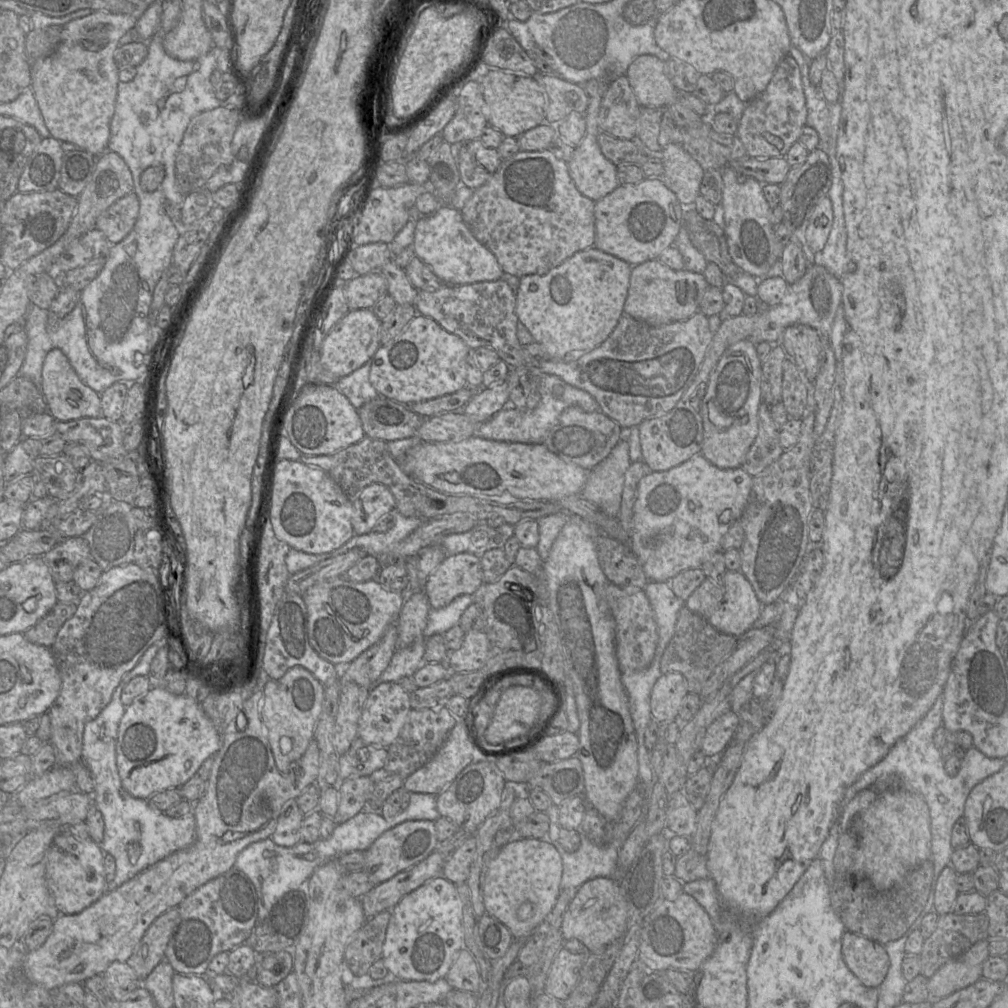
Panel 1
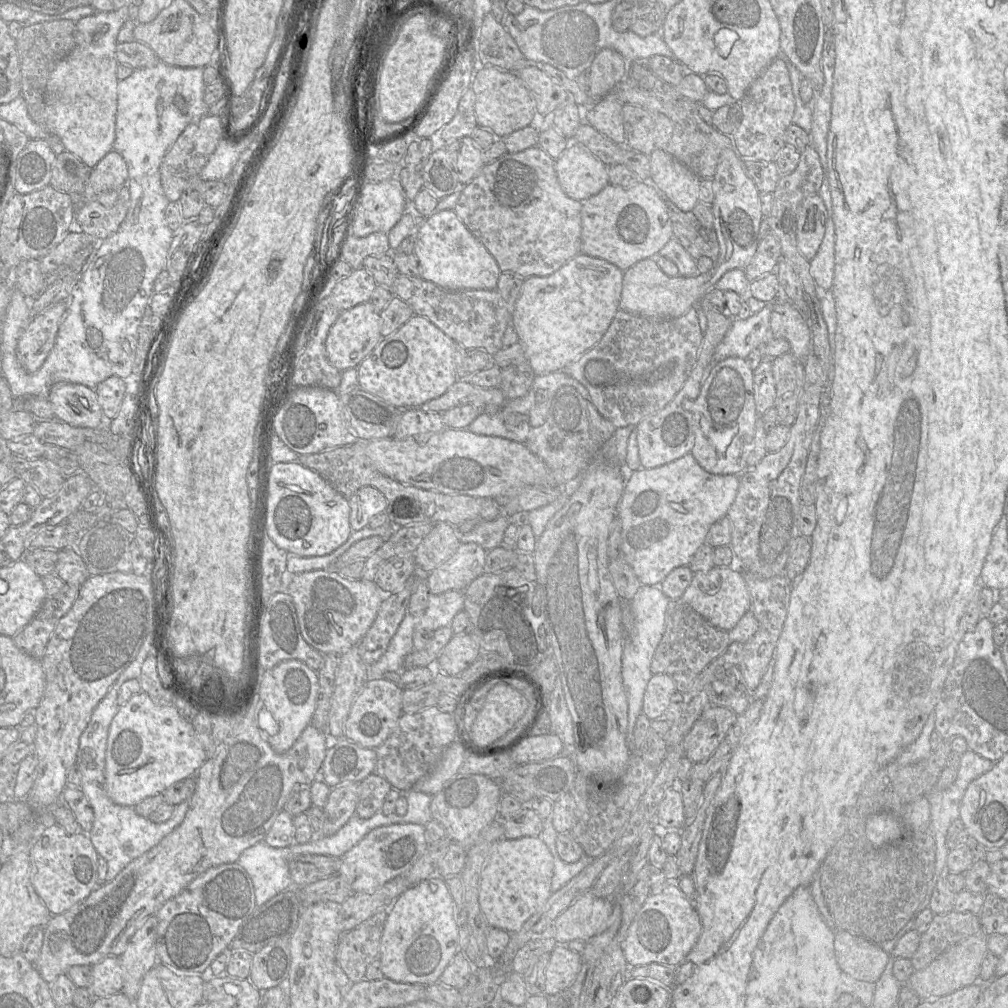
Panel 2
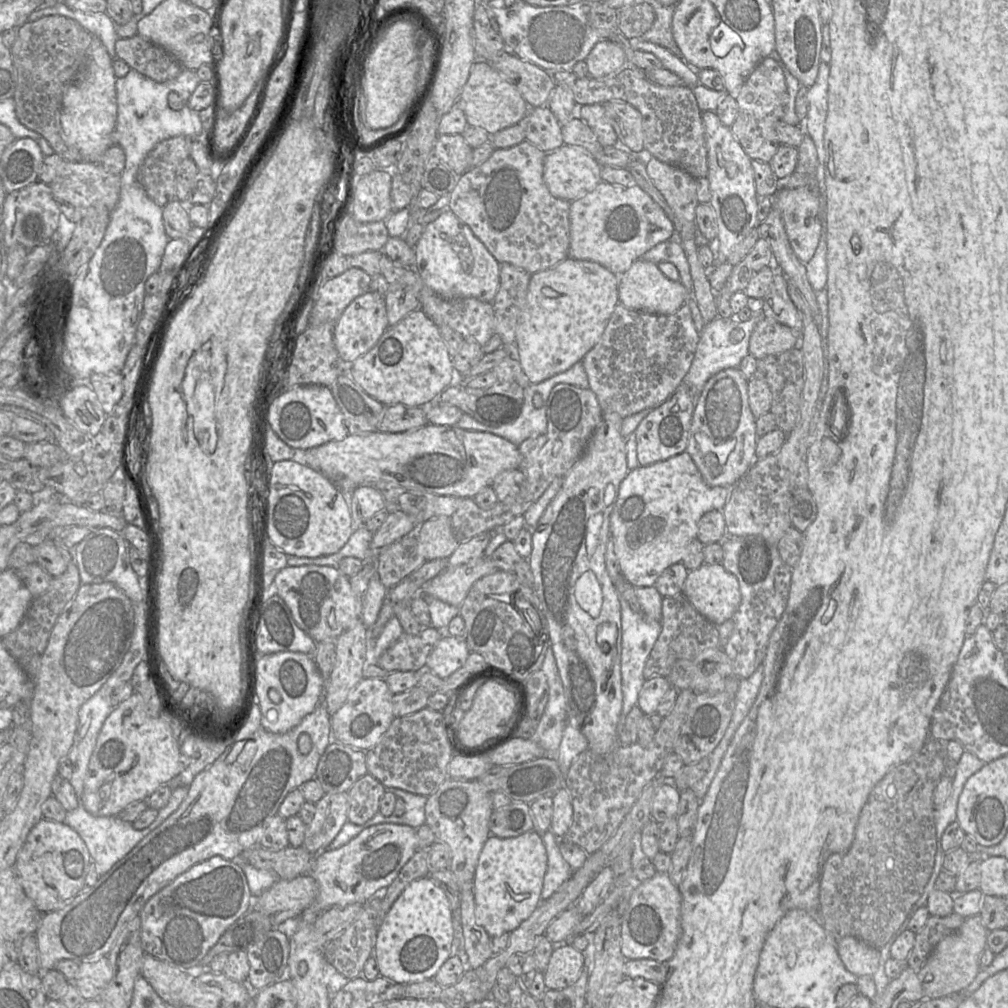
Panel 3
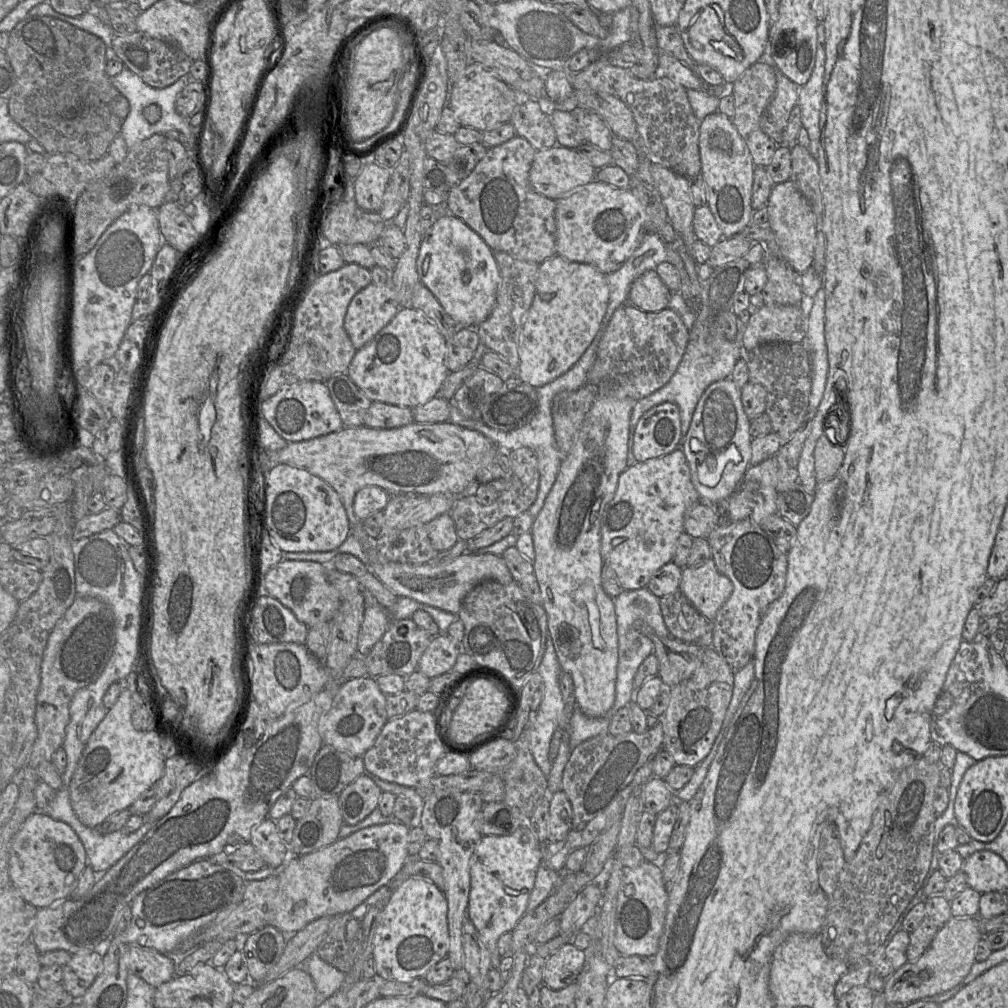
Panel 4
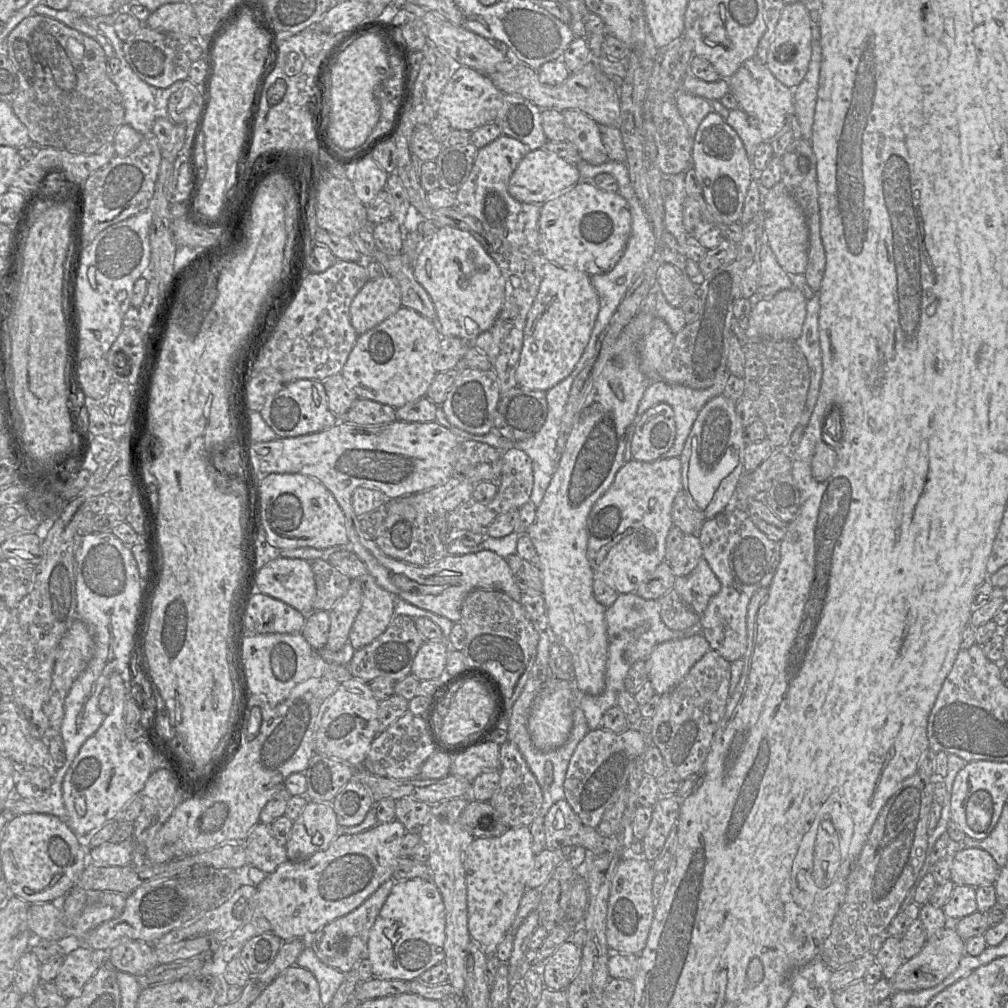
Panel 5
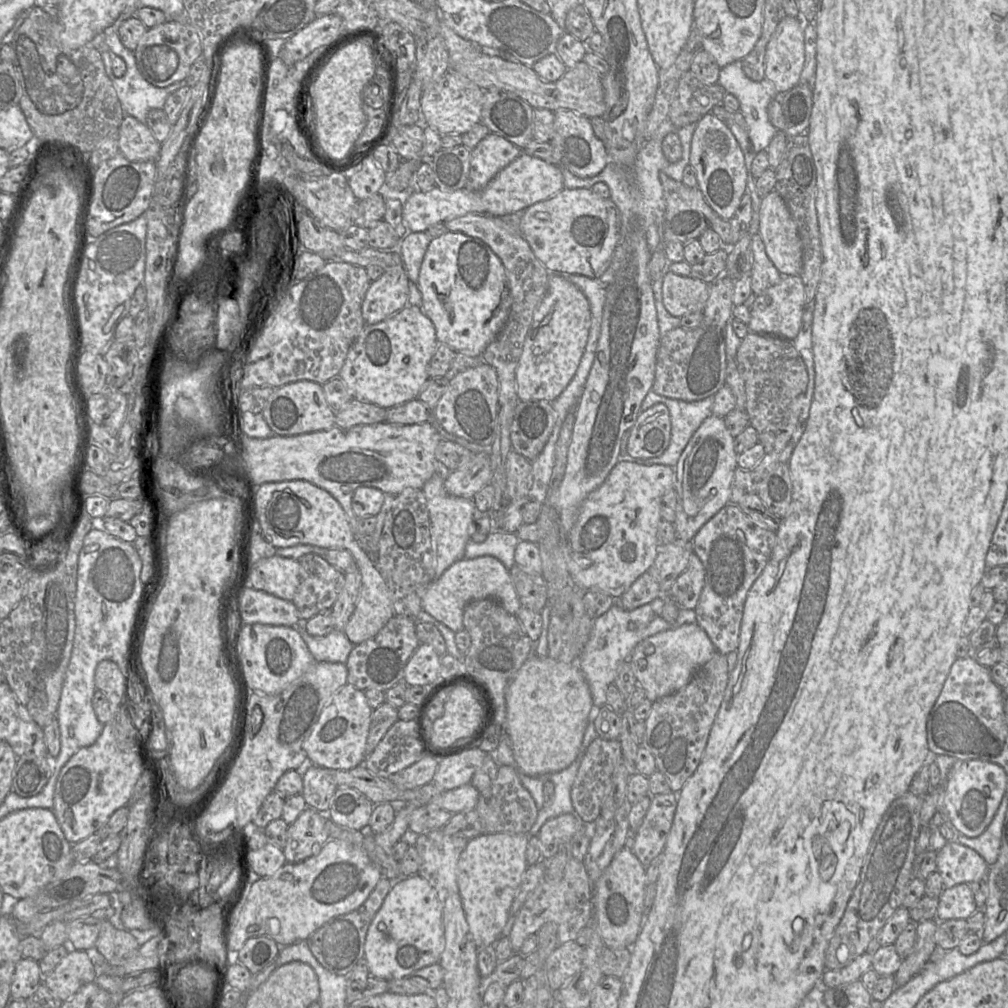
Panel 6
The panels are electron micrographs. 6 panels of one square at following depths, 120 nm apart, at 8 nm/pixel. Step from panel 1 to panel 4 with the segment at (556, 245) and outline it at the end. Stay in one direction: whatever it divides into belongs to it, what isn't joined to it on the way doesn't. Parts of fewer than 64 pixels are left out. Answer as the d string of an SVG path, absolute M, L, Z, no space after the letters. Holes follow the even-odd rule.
M521 136L488 148L472 172L447 194L448 212L464 221L493 251L541 264L556 255L556 200L537 193L529 181L536 149Z

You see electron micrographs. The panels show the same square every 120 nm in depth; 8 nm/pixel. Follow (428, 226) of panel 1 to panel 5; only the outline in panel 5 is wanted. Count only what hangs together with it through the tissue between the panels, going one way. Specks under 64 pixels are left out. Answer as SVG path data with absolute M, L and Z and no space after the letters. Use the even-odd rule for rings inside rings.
M444 226L438 228L438 230L432 235L429 239L423 239L423 244L419 249L414 261L413 261L413 273L416 280L424 287L424 289L429 294L437 313L437 325L439 328L439 332L442 337L457 337L460 338L470 344L474 342L476 337L481 334L482 332L489 329L494 321L496 320L497 316L500 313L503 301L504 301L504 281L501 274L501 271L495 262L495 260L489 255L489 253L484 249L482 244L474 238L469 232L454 228L451 226ZM464 280L468 280L467 287L462 287L462 283Z

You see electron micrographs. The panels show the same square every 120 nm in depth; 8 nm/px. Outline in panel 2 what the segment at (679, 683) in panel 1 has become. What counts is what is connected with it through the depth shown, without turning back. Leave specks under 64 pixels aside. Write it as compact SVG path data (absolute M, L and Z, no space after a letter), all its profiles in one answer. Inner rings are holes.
M653 674L644 693L642 713L650 720L662 718L676 691L676 683L670 675Z

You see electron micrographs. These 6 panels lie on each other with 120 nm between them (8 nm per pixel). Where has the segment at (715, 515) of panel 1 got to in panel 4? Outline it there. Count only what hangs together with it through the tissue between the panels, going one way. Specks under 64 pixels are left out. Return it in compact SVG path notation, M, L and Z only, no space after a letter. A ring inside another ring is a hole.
M681 448L662 457L637 462L621 473L616 493L607 504L601 519L601 554L604 563L609 564L615 571L623 590L646 587L653 574L672 561L676 541L685 532L685 511L700 499L692 483L690 468Z

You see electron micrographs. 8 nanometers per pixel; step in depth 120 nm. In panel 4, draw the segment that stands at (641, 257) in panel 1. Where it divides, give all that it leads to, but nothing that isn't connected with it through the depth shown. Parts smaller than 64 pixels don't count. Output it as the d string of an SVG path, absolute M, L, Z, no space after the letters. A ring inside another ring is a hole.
M593 180L556 200L556 255L589 264L608 275L618 270L639 247L648 232L657 233L667 244L678 237L668 221L663 228L650 229L650 219L630 189L620 189Z

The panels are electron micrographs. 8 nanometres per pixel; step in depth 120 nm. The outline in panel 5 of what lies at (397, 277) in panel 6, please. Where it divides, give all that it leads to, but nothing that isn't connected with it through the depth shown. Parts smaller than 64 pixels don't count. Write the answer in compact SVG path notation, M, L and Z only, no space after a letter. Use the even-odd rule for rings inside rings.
M389 275L369 279L350 305L350 321L358 335L373 329L402 307L397 282Z

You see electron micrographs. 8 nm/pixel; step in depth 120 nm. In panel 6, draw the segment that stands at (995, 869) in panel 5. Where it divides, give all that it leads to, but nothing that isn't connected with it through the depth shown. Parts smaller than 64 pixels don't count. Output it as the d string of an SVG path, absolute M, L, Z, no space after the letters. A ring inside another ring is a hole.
M954 840L937 851L936 865L945 888L986 878L990 867L974 849Z

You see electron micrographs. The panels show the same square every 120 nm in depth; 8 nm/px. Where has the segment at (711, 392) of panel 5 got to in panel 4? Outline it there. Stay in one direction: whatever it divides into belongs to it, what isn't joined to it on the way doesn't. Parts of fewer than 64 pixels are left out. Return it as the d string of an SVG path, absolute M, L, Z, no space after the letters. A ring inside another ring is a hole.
M737 316L737 334L733 341L725 337L715 337L711 341L714 352L710 355L702 354L693 344L687 344L683 358L671 379L662 388L652 394L637 400L631 412L630 427L636 427L639 419L648 410L664 402L672 402L677 405L681 420L681 445L688 433L692 416L696 405L706 388L712 383L726 379L731 376L737 360L743 355L743 335L747 324L742 323Z

